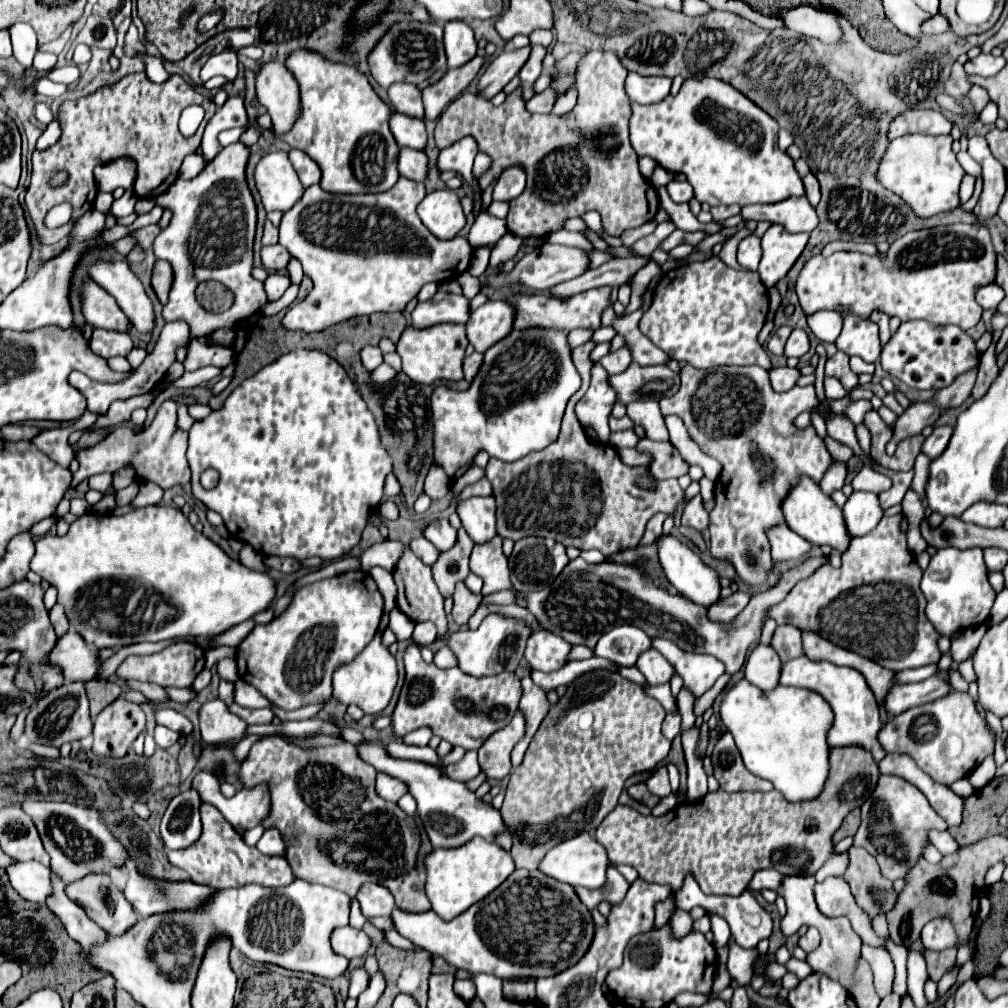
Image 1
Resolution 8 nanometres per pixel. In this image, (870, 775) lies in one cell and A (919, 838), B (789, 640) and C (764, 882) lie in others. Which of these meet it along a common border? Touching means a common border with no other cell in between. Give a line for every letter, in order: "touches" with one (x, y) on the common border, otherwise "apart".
A: touches (872, 792)
B: apart
C: touches (763, 869)

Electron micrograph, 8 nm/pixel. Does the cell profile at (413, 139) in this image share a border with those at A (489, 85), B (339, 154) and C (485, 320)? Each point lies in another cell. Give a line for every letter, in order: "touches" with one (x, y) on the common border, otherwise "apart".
A: apart
B: touches (392, 132)
C: apart

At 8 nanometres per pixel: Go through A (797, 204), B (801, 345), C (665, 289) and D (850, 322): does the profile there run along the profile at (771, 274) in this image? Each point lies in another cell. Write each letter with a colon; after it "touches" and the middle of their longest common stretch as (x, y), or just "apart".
A: touches (788, 230)
B: apart
C: touches (761, 280)
D: apart

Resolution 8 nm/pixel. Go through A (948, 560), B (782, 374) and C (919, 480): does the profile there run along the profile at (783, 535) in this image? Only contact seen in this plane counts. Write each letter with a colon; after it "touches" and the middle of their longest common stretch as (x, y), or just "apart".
A: apart
B: apart
C: apart

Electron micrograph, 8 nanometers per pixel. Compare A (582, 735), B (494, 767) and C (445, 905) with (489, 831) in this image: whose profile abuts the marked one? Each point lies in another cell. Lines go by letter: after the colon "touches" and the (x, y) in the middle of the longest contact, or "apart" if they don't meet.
A: touches (504, 820)
B: apart
C: touches (465, 843)

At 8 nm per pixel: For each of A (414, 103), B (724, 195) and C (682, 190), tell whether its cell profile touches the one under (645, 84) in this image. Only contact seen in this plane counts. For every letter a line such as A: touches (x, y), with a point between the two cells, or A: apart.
A: apart
B: touches (651, 103)
C: apart

